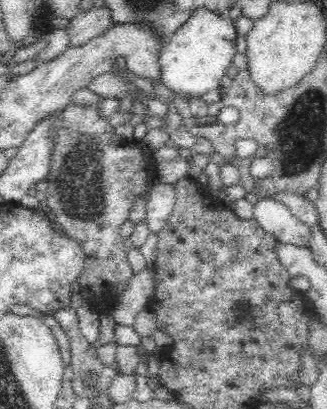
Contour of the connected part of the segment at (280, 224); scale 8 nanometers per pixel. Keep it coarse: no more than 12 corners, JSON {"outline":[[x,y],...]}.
{"outline":[[272,196],[252,213],[281,243],[308,246],[310,226]]}

